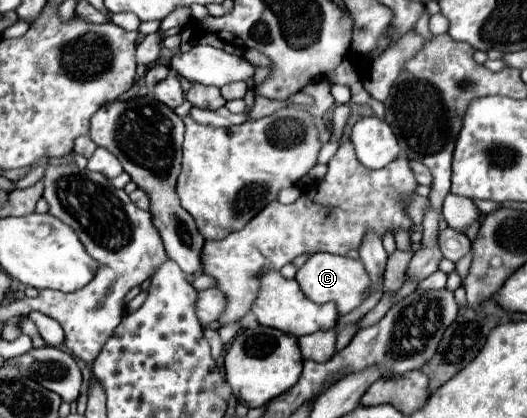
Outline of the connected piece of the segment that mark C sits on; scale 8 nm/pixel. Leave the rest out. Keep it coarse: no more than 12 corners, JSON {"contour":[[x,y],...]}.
{"contour":[[315,253],[297,271],[313,303],[339,315],[369,295],[371,277],[359,259]]}

